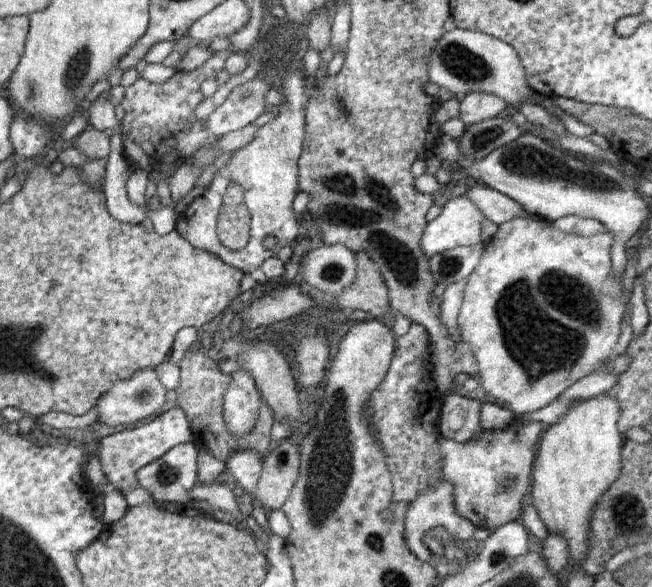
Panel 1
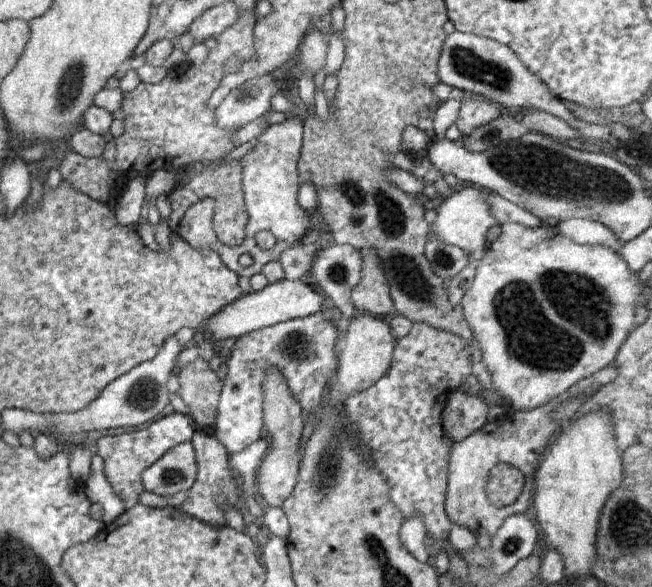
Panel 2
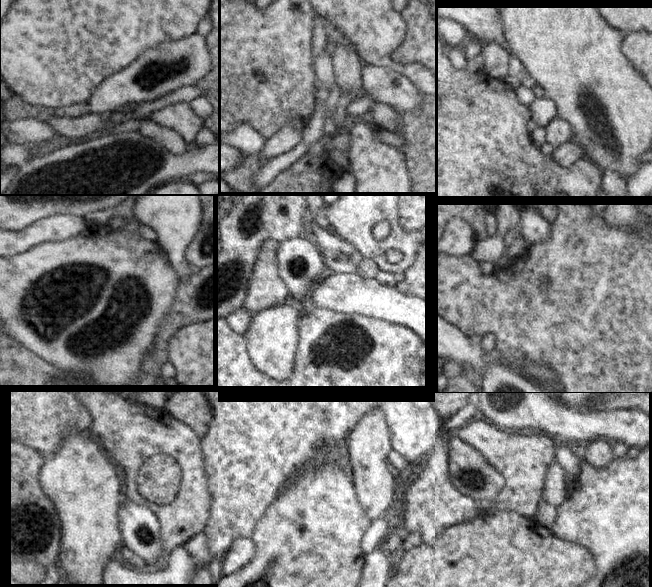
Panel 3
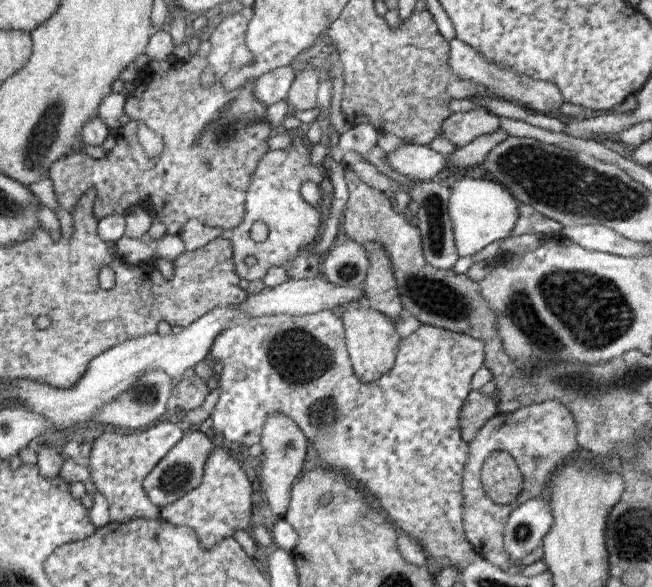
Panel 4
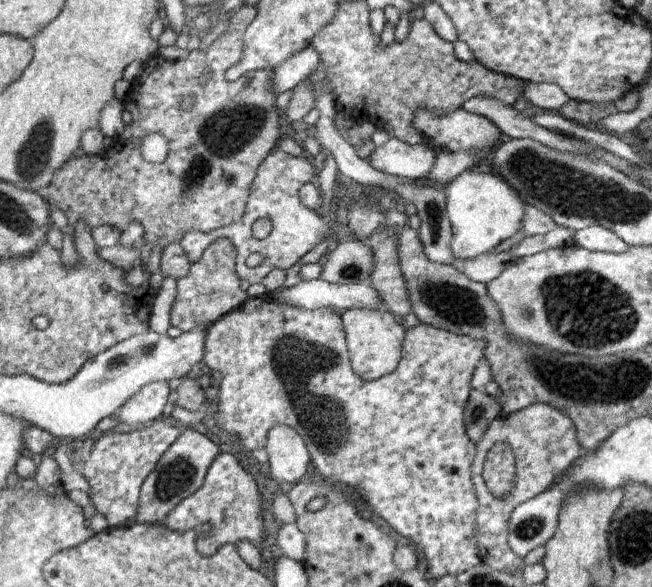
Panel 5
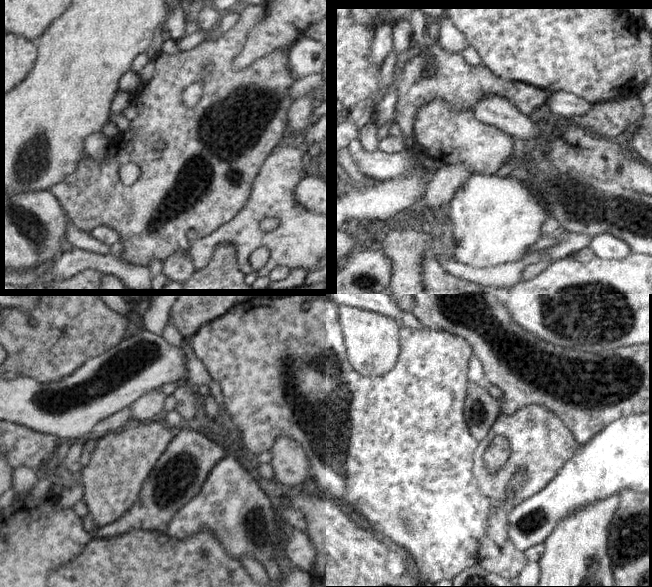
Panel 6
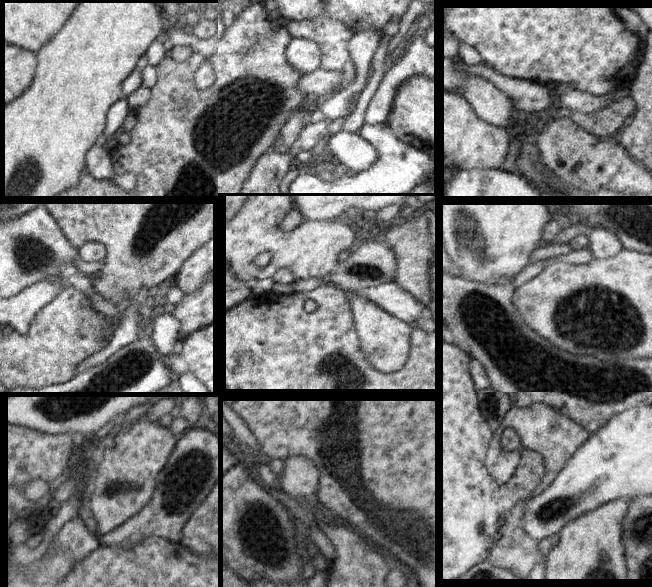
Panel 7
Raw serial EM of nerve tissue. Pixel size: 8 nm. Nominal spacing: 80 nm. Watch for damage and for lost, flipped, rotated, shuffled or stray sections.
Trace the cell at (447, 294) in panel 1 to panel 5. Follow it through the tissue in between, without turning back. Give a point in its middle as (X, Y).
(483, 209)

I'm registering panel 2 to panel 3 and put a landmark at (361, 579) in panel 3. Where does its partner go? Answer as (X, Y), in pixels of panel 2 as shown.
(290, 568)

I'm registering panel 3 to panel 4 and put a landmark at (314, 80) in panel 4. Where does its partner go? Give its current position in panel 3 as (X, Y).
(340, 76)

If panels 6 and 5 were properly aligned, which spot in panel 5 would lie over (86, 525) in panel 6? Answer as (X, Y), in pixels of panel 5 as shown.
(87, 523)

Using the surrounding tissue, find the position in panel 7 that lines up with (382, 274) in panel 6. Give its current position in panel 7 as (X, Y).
(379, 263)

